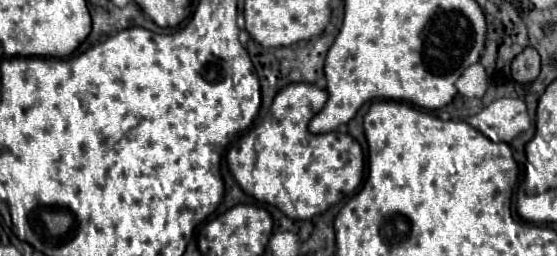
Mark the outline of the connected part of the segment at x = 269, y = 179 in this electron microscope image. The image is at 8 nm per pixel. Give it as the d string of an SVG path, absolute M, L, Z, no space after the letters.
M288 84L276 94L268 120L244 132L226 154L240 188L258 202L280 208L292 220L312 220L362 182L364 153L358 142L336 132L320 136L308 132L308 122L322 110L326 98L328 94L314 84Z

